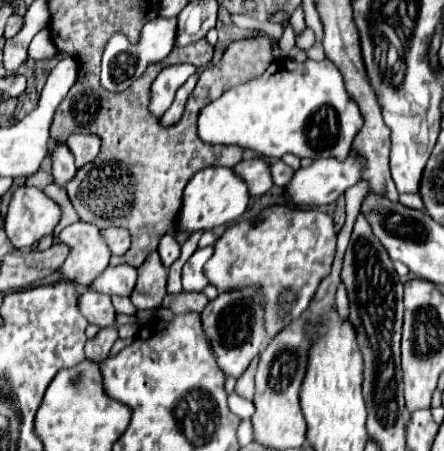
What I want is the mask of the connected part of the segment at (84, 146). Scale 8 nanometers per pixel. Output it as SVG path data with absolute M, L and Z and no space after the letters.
M70 135L66 145L72 151L78 169L94 161L100 151L100 139L96 135Z

